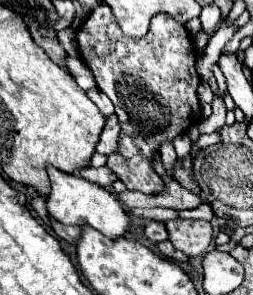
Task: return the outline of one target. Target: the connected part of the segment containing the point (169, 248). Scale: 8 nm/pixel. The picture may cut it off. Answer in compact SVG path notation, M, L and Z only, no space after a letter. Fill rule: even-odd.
M163 241L163 243L157 243L157 249L167 257L167 259L173 259L173 261L187 261L187 255L183 255L183 253L179 253L173 245L171 245L171 241Z

